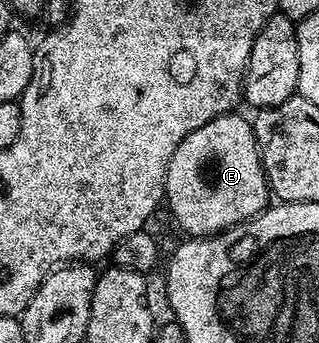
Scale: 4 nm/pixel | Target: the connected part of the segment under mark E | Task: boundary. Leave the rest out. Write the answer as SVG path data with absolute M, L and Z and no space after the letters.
M238 114L221 115L208 121L208 125L200 125L200 129L188 133L188 137L180 141L168 165L165 202L168 207L170 203L170 211L174 214L175 221L187 231L185 233L187 236L216 235L227 227L235 227L245 219L254 218L268 206L268 200L271 198L270 185L266 181L266 174L260 161L254 128L249 118L245 119Z

